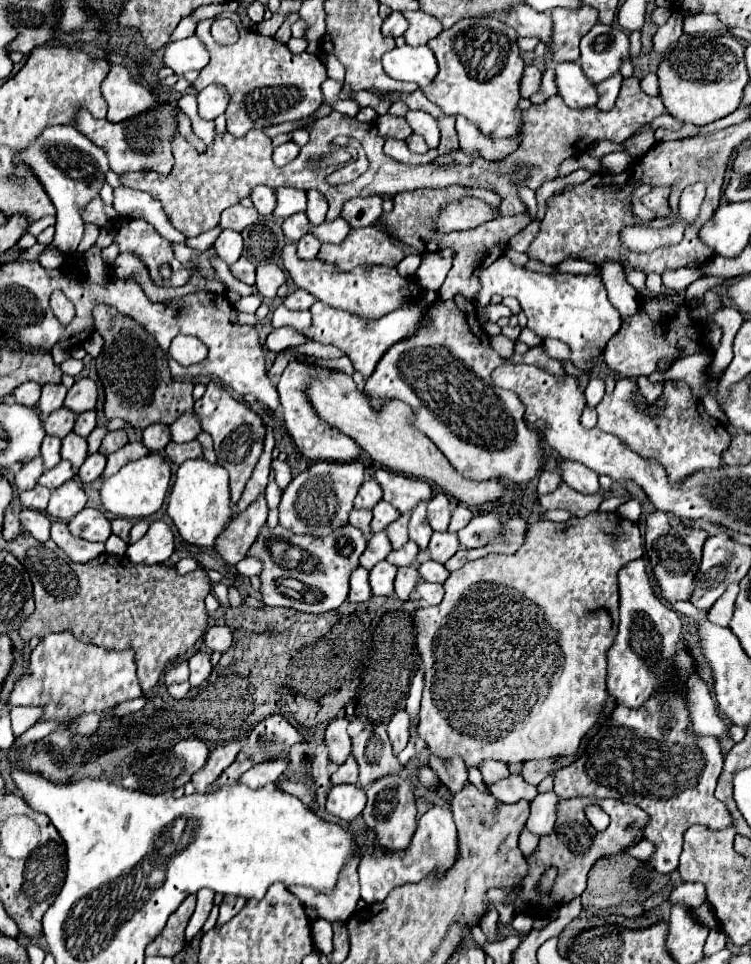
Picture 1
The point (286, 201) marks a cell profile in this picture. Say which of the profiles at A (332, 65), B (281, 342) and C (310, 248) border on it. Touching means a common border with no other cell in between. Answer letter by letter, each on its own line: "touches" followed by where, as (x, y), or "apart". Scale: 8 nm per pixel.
A: apart
B: apart
C: apart

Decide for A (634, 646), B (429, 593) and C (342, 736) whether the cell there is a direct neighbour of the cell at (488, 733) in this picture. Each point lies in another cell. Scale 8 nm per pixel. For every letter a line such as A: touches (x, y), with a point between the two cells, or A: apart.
A: touches (617, 581)
B: touches (443, 595)
C: apart

